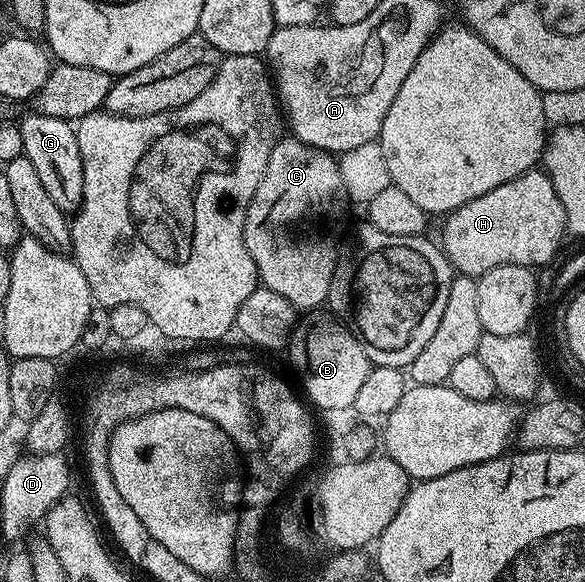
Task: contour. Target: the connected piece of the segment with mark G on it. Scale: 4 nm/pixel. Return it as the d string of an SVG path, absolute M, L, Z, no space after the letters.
M34 112L28 114L24 122L18 123L23 157L29 160L29 164L33 164L53 204L57 204L57 208L61 208L64 214L74 215L83 199L83 165L75 126L65 120L57 120L57 116L41 116Z

